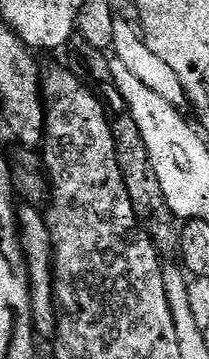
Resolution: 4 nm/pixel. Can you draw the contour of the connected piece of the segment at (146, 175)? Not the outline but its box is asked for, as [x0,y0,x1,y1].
[70,34,180,253]

